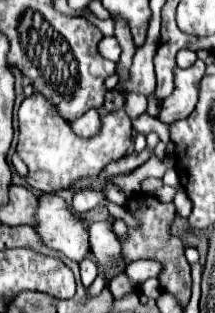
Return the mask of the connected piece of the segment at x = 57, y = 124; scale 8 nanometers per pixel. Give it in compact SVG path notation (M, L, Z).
M32 94L24 98L18 110L18 154L28 166L26 182L40 192L58 192L74 188L82 178L96 178L104 166L112 160L120 160L132 146L132 124L124 108L110 112L102 118L102 132L94 138L80 138L72 132L70 124L58 118L54 106L42 98L42 94Z

